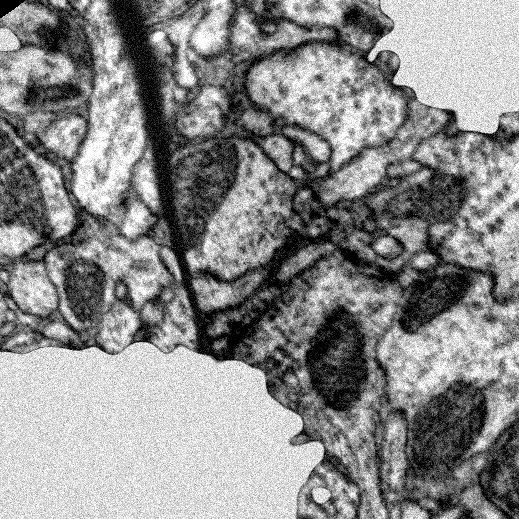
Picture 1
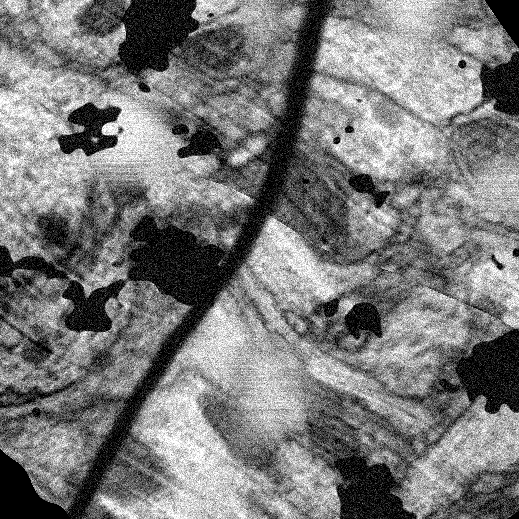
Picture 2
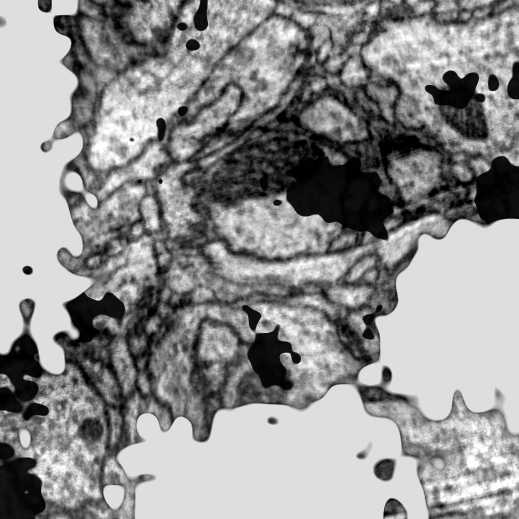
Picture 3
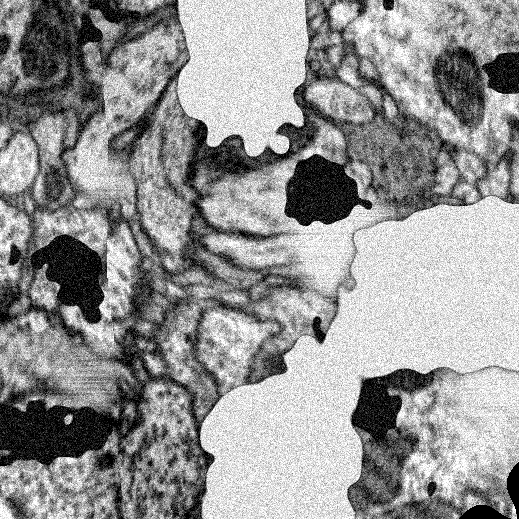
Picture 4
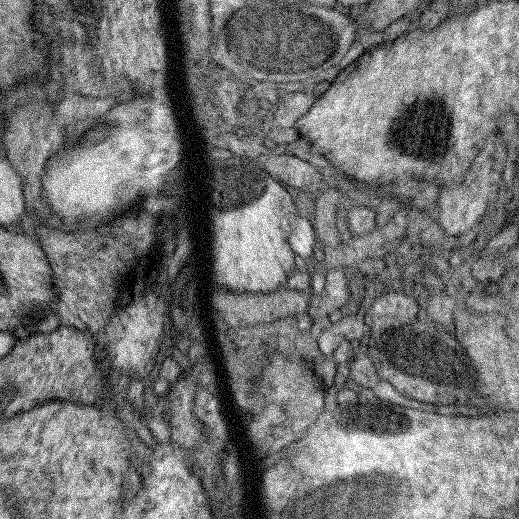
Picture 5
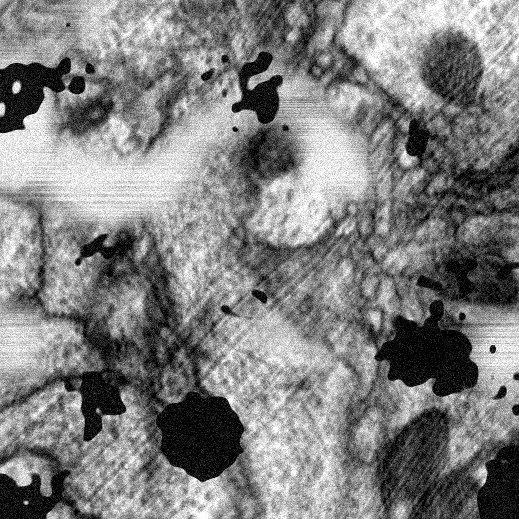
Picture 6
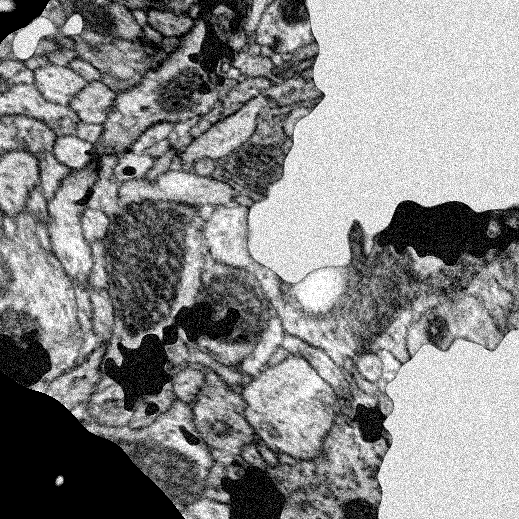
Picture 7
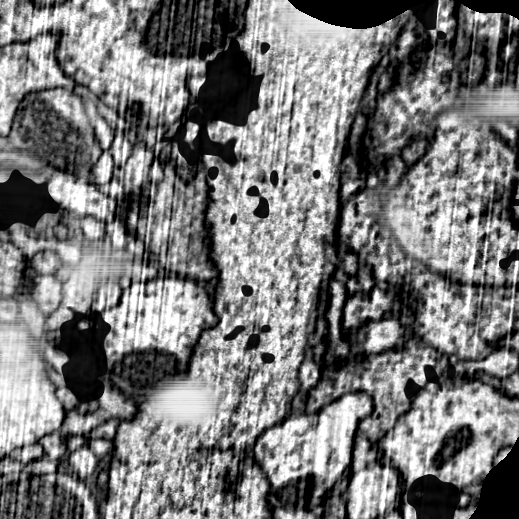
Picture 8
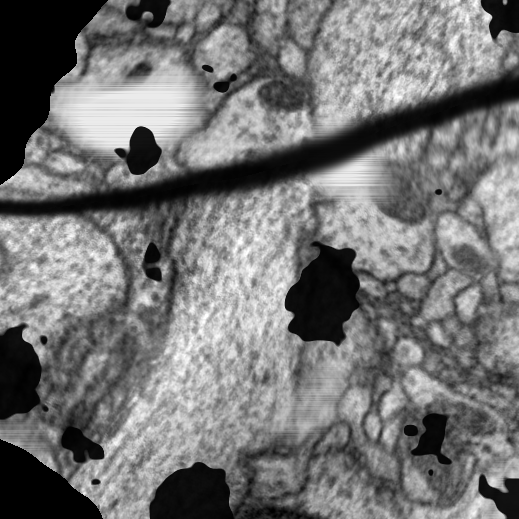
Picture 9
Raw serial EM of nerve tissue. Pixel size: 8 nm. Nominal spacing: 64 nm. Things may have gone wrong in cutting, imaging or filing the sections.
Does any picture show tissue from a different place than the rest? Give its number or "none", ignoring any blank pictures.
7

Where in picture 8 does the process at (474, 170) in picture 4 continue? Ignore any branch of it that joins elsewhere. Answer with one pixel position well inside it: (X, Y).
(5, 308)

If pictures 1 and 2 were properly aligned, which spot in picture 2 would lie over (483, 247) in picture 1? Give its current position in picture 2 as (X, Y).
(295, 471)

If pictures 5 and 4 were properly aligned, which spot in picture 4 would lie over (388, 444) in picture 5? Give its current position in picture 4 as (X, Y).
(412, 398)

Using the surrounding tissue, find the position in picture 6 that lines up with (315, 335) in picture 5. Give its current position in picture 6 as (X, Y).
(358, 280)

